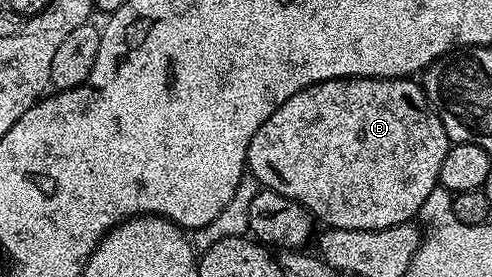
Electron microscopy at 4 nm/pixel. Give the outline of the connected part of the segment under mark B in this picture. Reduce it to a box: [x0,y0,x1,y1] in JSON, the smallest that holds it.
[246,77,451,231]

